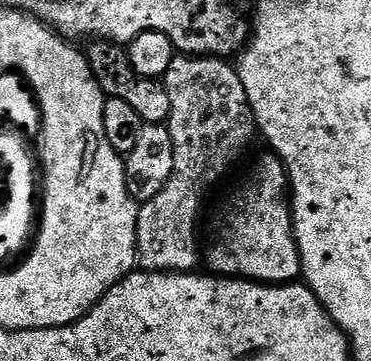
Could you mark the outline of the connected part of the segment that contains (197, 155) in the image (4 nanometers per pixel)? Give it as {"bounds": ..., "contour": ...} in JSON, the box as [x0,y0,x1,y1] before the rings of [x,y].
{"bounds":[136,54,256,273],"contour":[[[175,54],[172,65],[168,65],[168,73],[164,77],[164,86],[168,93],[170,117],[168,126],[172,133],[172,177],[168,177],[168,185],[152,197],[152,201],[141,204],[138,208],[138,224],[136,225],[136,245],[138,246],[137,266],[143,271],[177,271],[190,273],[200,263],[200,247],[198,251],[198,235],[194,230],[198,227],[198,214],[202,211],[201,199],[221,181],[226,170],[246,151],[246,146],[256,139],[254,114],[248,101],[248,93],[244,93],[244,85],[240,81],[235,64],[224,59],[195,57]]]}

